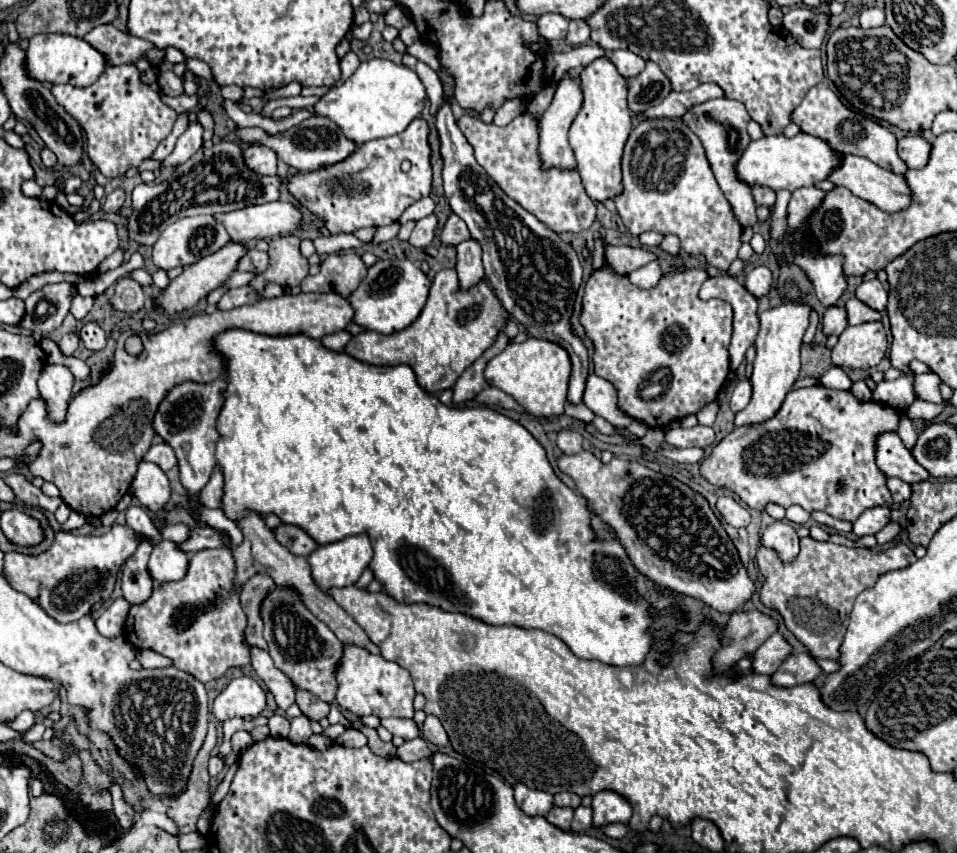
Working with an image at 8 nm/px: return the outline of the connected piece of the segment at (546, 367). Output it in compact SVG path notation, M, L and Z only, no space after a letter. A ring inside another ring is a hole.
M527 338L521 344L509 344L501 354L489 360L483 374L489 386L495 386L505 394L513 396L515 402L521 408L525 408L531 416L547 418L563 414L569 372L571 372L569 354L559 344L539 338Z

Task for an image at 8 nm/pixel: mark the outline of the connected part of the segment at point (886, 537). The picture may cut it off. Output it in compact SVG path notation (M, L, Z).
M889 522L881 532L877 532L875 534L875 538L877 538L877 544L887 544L887 542L891 542L897 534L899 534L899 530L901 530L901 526L897 524L897 522Z

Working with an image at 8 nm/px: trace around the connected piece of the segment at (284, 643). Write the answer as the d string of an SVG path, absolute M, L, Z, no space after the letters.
M275 588L275 592L263 602L261 618L265 622L263 638L267 640L269 654L293 688L307 690L323 702L333 704L337 692L335 670L341 660L343 642L301 604L301 598L291 588Z

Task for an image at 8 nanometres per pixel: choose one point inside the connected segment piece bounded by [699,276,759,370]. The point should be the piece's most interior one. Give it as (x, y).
(745, 322)

